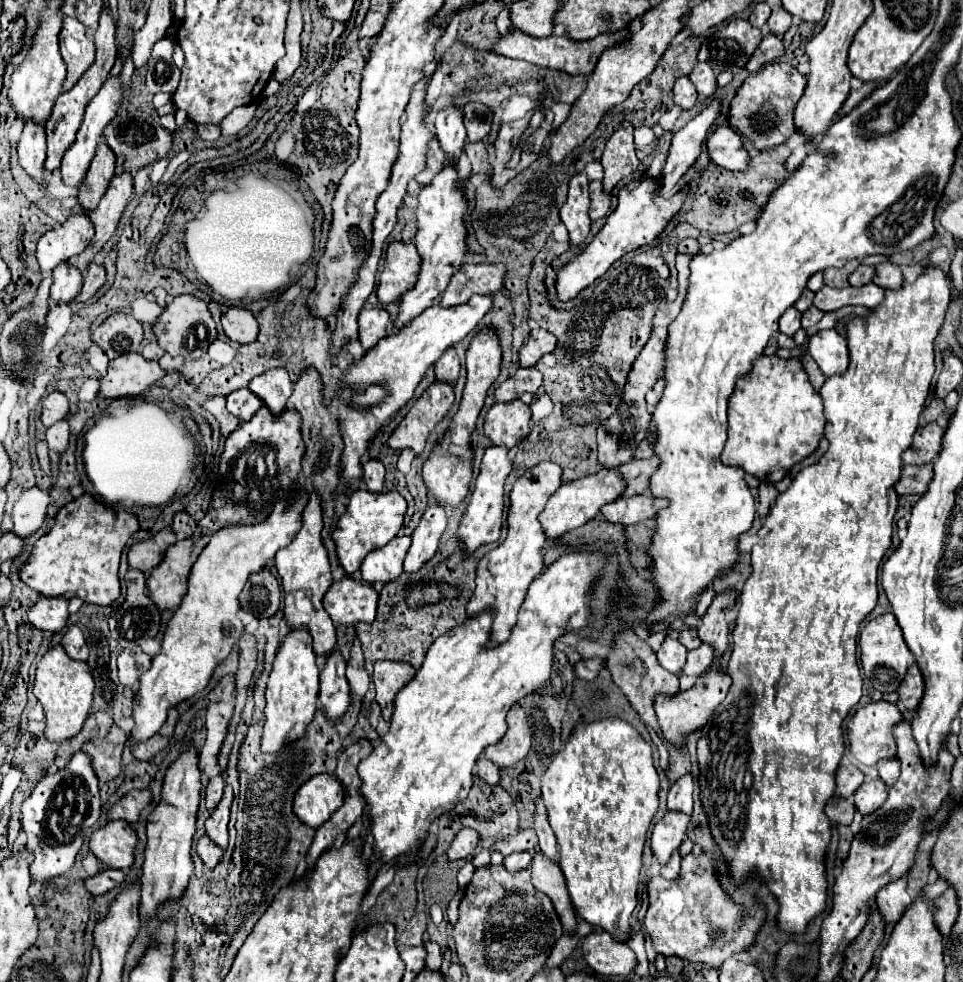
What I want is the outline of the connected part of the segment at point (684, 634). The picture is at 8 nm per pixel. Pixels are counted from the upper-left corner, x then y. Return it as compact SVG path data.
M691 628L691 630L681 630L677 640L687 648L687 650L693 650L693 648L699 648L701 646L701 640L697 636L697 630Z

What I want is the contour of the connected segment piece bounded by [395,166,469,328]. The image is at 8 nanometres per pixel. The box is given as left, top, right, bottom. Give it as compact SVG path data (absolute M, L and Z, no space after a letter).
M443 166L443 170L433 178L433 182L421 188L419 206L417 206L417 236L415 246L421 254L421 272L417 276L417 284L409 290L399 302L399 316L395 328L407 326L415 316L427 310L435 298L447 288L451 282L451 274L459 270L467 252L467 228L465 216L469 212L469 202L465 196L465 186L457 174L457 166Z

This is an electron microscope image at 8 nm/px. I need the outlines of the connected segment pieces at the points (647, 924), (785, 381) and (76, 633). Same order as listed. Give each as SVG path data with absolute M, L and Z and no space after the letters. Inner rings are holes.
M699 852L697 856L687 854L681 860L681 874L677 880L665 880L661 876L653 876L647 884L649 908L643 920L637 920L627 940L631 940L637 932L643 932L651 938L657 954L669 958L677 956L685 962L701 962L721 966L723 960L733 956L735 952L743 952L753 944L755 932L759 930L765 912L759 908L755 912L745 912L741 906L733 904L723 892L715 870L711 854Z
M761 356L755 362L751 374L737 382L737 388L729 400L729 438L725 442L721 462L727 466L743 468L763 484L777 484L791 470L791 466L801 462L819 446L823 426L823 400L809 384L799 358L781 360L777 356Z
M69 626L61 644L53 646L37 664L33 694L37 696L37 700L45 708L45 714L47 714L45 736L51 742L63 742L63 740L79 734L79 730L85 722L85 716L91 712L95 684L93 684L91 668L87 666L87 662L79 662L79 660L87 660L87 656L89 656L89 650L87 650L85 636L83 636L81 628ZM67 654L71 658L67 658Z

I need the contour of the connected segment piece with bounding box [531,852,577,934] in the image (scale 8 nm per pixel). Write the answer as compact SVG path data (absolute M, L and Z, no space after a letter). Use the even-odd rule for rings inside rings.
M537 852L531 862L531 882L537 886L537 890L551 898L565 934L573 934L577 930L577 914L573 910L571 896L567 894L565 878L559 864Z

